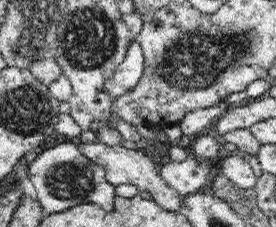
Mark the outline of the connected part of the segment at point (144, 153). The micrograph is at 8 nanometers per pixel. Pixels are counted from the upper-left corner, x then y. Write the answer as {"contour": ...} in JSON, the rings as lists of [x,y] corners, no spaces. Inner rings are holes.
{"contour":[[[83,143],[78,145],[79,151],[83,152],[83,155],[87,156],[92,162],[102,165],[106,168],[106,179],[109,183],[117,186],[121,183],[129,183],[129,185],[135,185],[140,190],[149,191],[152,198],[159,204],[159,206],[167,208],[167,210],[179,210],[180,209],[180,196],[177,190],[169,186],[163,176],[159,174],[159,171],[155,169],[155,161],[151,155],[151,149],[146,145],[129,145],[119,144],[108,146],[104,143]]]}

